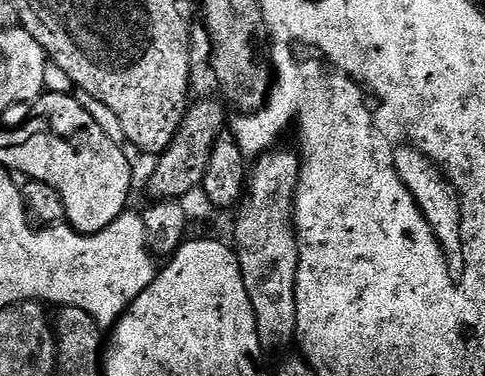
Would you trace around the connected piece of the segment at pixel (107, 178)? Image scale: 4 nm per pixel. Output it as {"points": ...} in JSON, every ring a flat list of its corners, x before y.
{"points":[[69,93,46,94,34,103,29,112,31,120,36,123,35,130,31,132,24,128,20,131,24,138,24,168,19,168,16,174,54,188,63,200,65,221,76,232,92,235,108,228,127,209,132,188,132,168,127,156,116,144,117,141,108,136,81,106,79,99]]}

